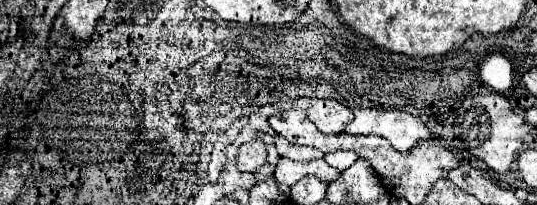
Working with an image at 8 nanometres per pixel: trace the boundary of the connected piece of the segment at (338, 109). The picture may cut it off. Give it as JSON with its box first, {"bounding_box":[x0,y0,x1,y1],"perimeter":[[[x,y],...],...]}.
{"bounding_box":[285,98,353,134],"perimeter":[[[301,98],[301,106],[291,100],[289,104],[285,104],[285,110],[289,108],[301,108],[307,112],[309,120],[313,124],[317,124],[321,128],[321,132],[325,134],[339,134],[343,132],[345,124],[349,124],[349,120],[353,118],[351,108],[347,108],[345,104],[341,104],[339,100],[331,100],[331,98]]]}

